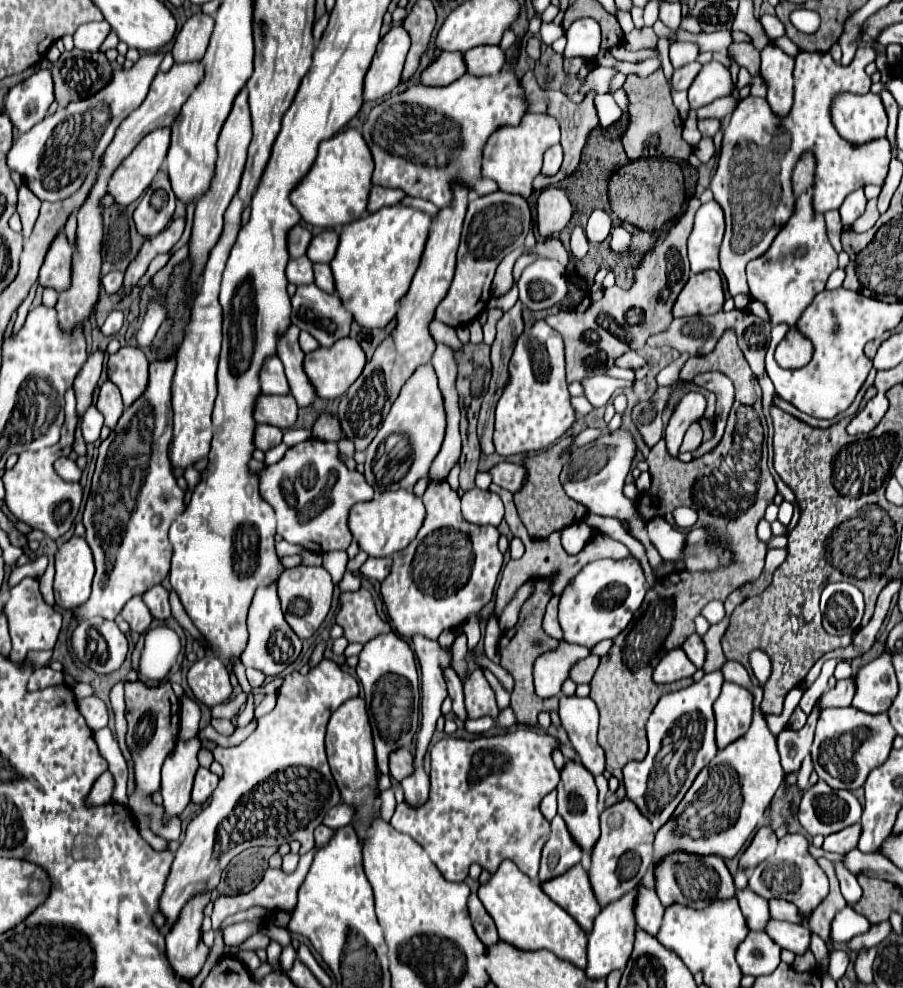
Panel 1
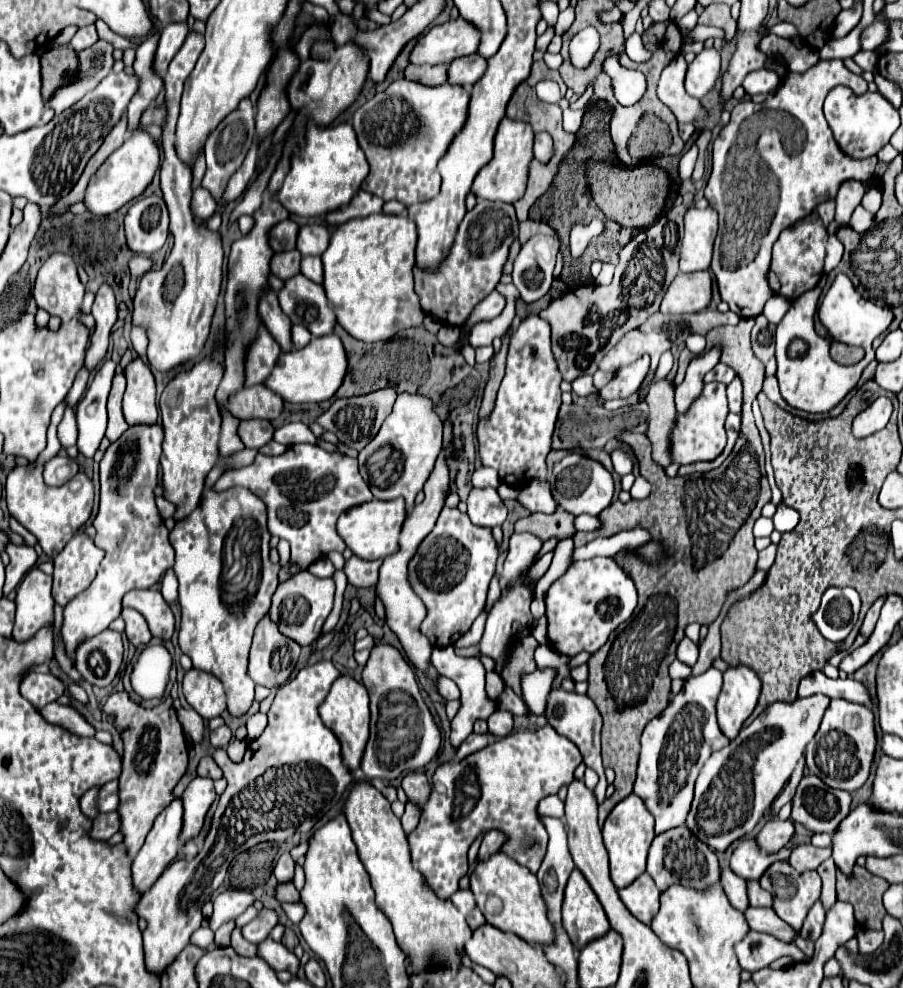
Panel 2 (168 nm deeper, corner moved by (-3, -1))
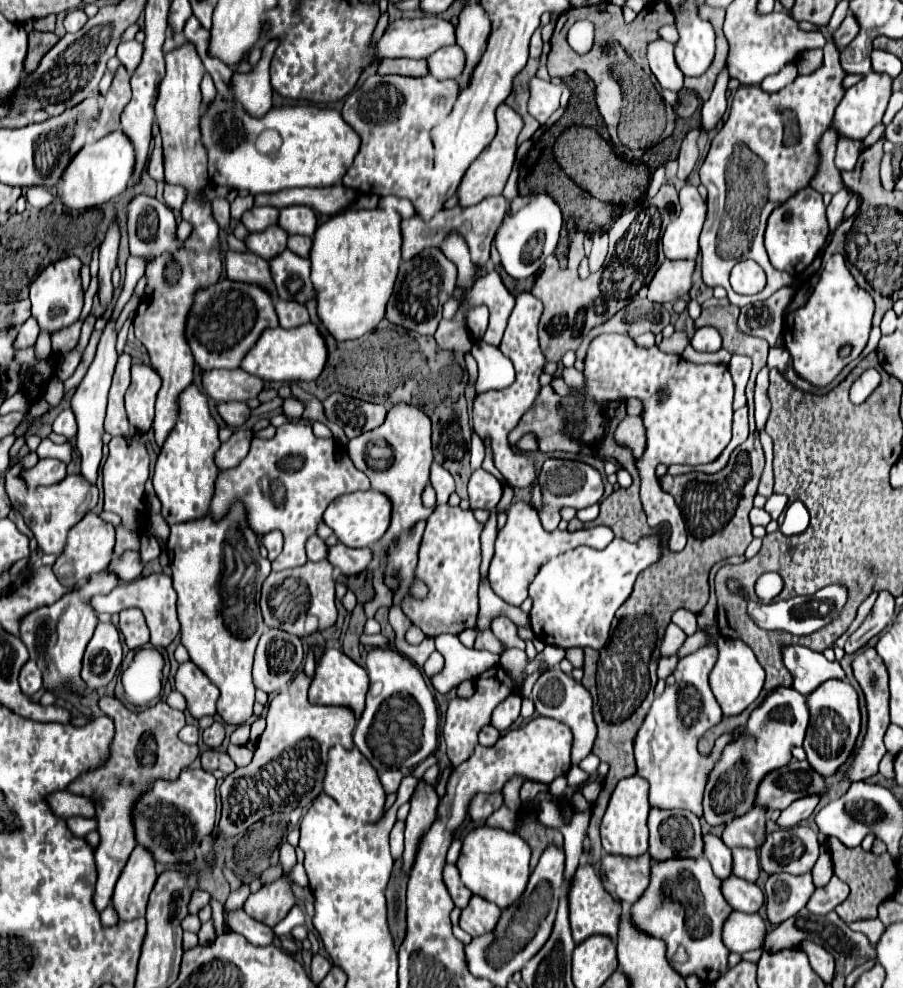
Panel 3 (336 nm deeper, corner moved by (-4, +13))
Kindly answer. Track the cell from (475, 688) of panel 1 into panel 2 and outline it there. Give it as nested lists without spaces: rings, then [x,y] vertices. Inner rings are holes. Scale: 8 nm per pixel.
[[[495,671],[487,673],[487,685],[485,685],[485,691],[487,691],[487,697],[489,697],[491,701],[497,701],[497,697],[499,697],[501,691],[503,691],[503,687],[505,687],[505,683],[503,683],[503,679],[501,679]]]

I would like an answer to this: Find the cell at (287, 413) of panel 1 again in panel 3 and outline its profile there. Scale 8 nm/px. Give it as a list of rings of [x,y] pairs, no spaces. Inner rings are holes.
[[[210,369],[202,371],[202,387],[214,401],[248,401],[258,397],[264,381],[244,373],[242,369]]]

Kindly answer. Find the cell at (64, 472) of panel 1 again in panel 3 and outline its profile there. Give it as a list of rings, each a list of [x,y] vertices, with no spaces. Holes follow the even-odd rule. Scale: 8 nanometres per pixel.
[[[40,459],[32,469],[22,469],[22,479],[28,487],[56,485],[66,477],[66,465],[58,459]]]

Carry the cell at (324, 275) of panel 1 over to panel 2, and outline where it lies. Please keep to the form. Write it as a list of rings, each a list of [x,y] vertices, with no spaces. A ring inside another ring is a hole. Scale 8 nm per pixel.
[[[303,257],[301,261],[301,273],[311,279],[313,283],[323,283],[323,263],[321,257]]]

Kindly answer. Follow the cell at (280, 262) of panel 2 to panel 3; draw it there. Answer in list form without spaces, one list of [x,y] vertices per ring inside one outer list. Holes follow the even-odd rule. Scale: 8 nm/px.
[[[272,225],[260,233],[250,233],[244,239],[244,245],[248,247],[248,251],[268,261],[270,257],[276,257],[286,249],[286,231],[278,229],[278,225]]]

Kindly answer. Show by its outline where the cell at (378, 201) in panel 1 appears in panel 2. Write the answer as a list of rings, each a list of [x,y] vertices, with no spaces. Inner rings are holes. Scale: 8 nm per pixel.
[[[359,191],[357,193],[357,199],[345,207],[345,211],[337,211],[337,215],[329,215],[329,223],[345,223],[349,219],[357,219],[357,217],[369,217],[373,213],[381,213],[383,211],[383,199],[377,197],[377,195],[371,195],[367,191]]]

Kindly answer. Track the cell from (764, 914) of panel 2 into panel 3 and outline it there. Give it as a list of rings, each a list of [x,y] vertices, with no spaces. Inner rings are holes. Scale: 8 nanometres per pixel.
[[[736,875],[722,879],[722,895],[732,909],[744,913],[758,913],[764,905],[764,893],[760,887],[746,879],[738,879]]]

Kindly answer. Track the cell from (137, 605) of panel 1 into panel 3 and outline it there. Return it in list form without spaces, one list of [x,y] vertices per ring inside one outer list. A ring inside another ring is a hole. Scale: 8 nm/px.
[[[124,609],[120,611],[120,625],[118,631],[124,635],[128,649],[140,649],[148,643],[150,633],[146,629],[146,621],[138,609]]]

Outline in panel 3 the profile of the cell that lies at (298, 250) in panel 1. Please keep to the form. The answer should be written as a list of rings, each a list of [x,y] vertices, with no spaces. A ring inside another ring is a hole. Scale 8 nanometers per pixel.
[[[252,207],[240,217],[240,221],[250,233],[256,233],[256,231],[262,231],[262,229],[278,223],[278,209],[274,209],[274,207]]]

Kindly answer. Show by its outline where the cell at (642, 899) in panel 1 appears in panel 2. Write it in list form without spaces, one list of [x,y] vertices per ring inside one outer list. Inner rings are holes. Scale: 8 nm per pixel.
[[[647,873],[635,879],[629,887],[619,889],[619,897],[625,903],[625,907],[633,913],[633,917],[637,917],[645,925],[651,925],[653,917],[657,915],[659,895],[661,893],[657,891],[653,879],[649,879]]]

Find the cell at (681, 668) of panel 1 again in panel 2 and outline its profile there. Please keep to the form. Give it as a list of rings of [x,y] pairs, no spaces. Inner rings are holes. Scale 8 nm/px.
[[[673,661],[669,667],[669,675],[671,679],[687,679],[691,675],[691,667],[681,661]]]

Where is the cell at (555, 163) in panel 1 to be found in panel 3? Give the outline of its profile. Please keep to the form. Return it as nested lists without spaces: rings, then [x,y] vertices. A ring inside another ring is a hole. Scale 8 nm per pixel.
[[[532,77],[528,83],[530,99],[528,99],[528,113],[544,123],[558,107],[560,107],[560,85],[552,85],[550,81],[542,81],[538,77]]]

